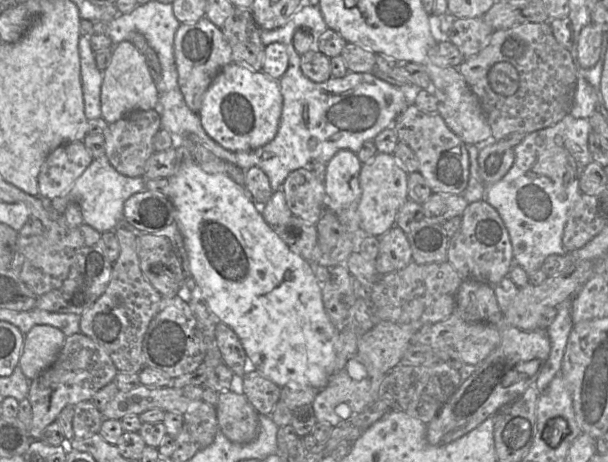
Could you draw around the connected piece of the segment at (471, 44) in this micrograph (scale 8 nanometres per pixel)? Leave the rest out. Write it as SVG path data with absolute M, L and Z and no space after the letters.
M483 16L456 18L447 40L459 49L465 59L468 59L486 46L493 32Z

